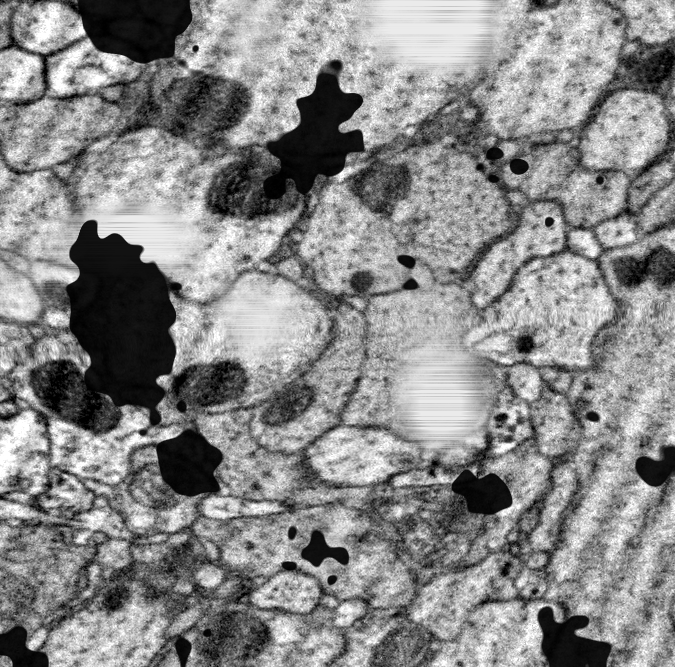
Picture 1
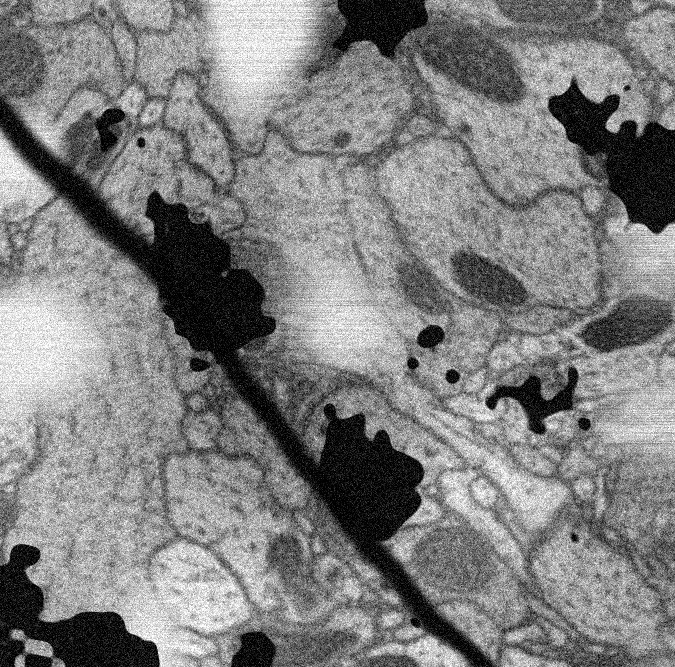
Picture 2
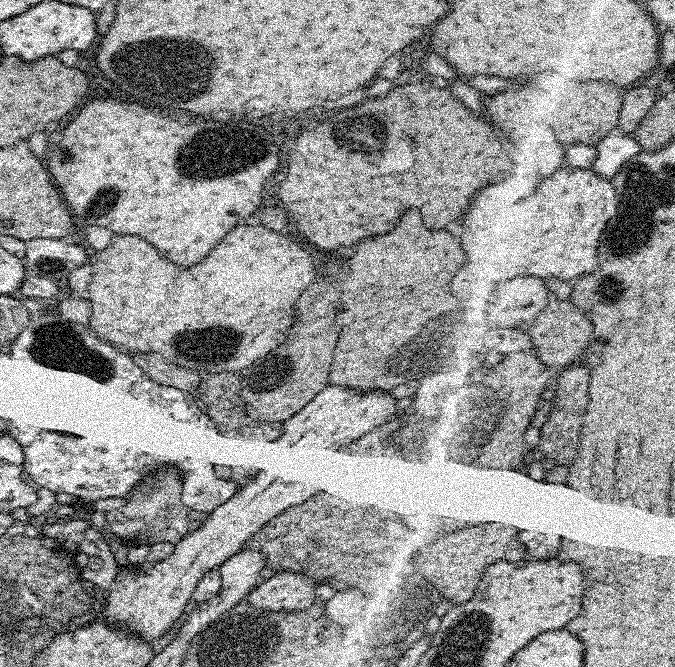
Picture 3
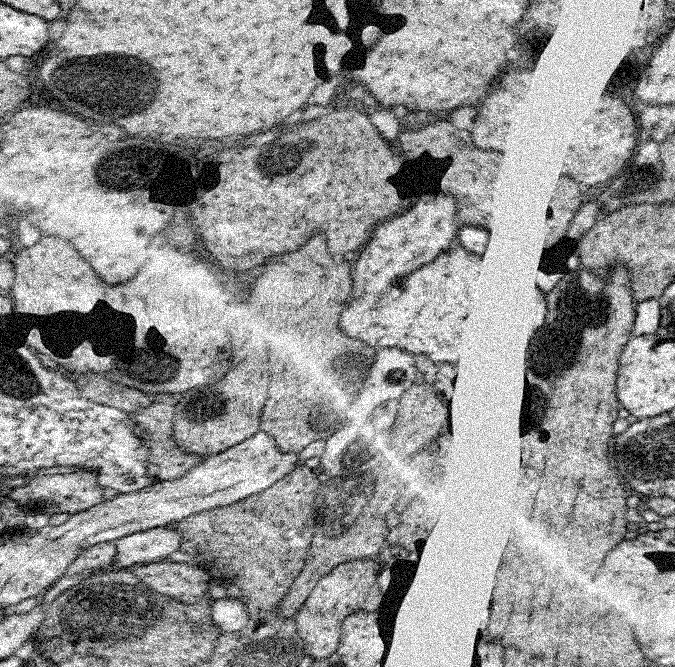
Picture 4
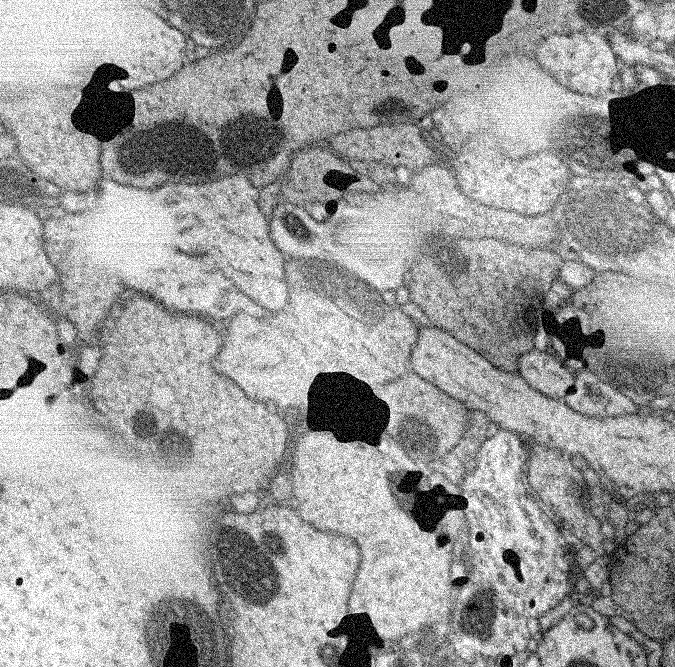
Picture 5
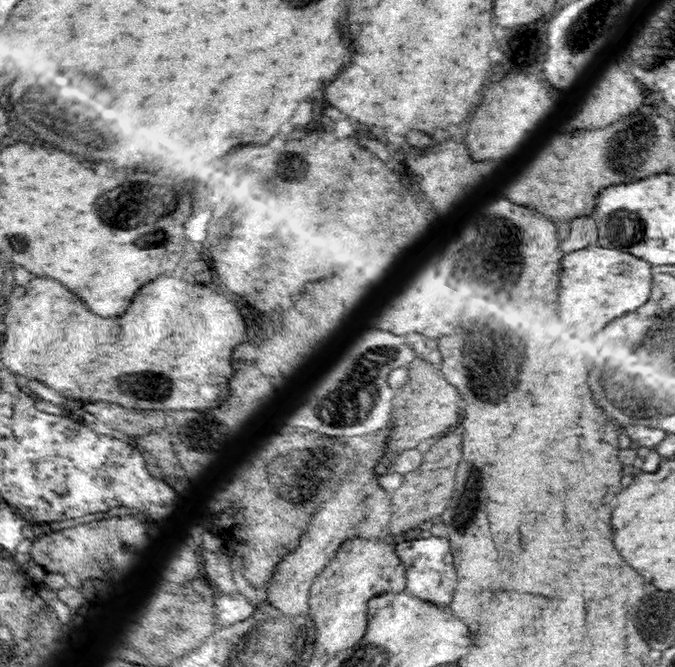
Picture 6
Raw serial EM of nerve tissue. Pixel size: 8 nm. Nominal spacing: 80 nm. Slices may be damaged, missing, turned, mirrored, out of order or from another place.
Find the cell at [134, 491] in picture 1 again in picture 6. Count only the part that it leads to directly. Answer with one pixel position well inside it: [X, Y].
[112, 551]

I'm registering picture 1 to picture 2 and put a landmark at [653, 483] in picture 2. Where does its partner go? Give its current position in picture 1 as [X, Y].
[39, 562]

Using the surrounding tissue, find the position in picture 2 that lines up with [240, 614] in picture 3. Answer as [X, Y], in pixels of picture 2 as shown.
[452, 528]

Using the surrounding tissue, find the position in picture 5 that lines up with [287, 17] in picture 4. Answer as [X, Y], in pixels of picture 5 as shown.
[42, 518]

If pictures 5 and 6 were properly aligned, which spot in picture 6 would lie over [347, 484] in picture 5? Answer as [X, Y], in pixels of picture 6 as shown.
[178, 333]

